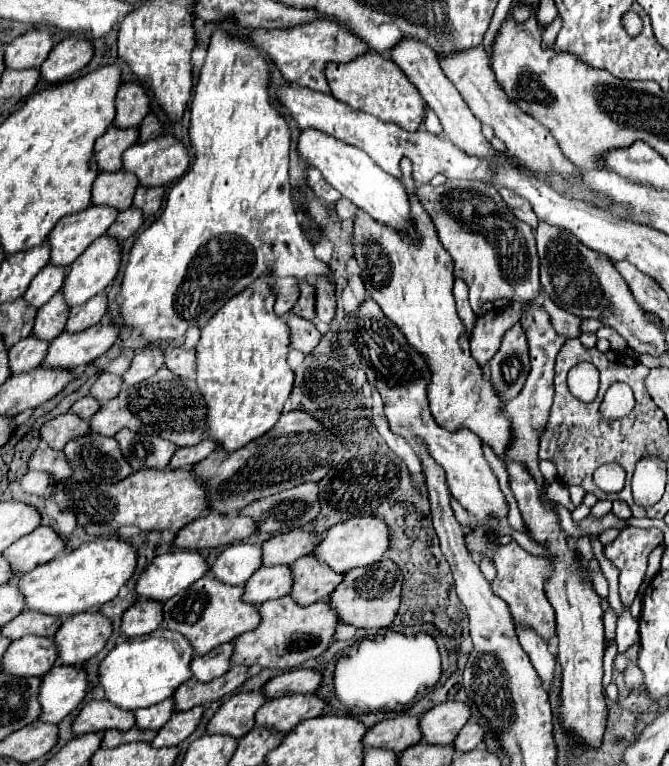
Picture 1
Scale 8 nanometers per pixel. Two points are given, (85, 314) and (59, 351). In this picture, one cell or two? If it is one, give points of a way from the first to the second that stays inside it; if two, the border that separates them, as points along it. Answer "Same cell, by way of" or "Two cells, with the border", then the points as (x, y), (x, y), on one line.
Two cells, with the border (65, 330), (70, 333), (84, 331), (84, 329), (96, 325), (96, 323), (107, 317)

